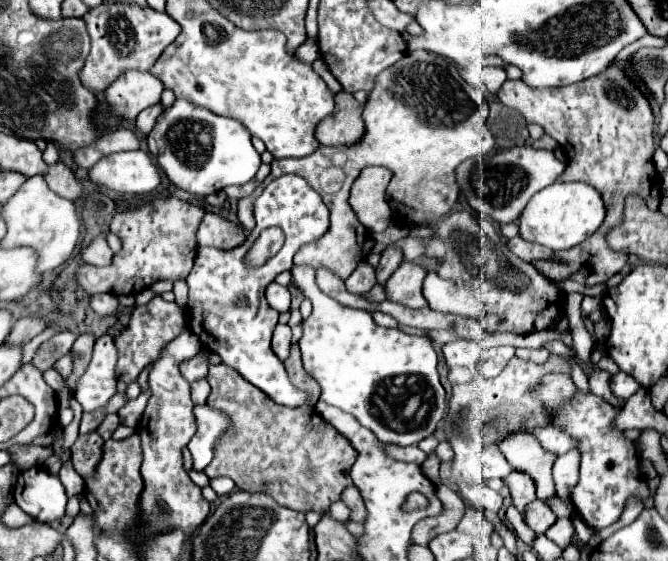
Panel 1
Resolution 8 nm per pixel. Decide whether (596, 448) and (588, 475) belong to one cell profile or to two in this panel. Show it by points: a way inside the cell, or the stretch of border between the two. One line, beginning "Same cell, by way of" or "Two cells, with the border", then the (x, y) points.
Same cell, by way of (593, 466)

